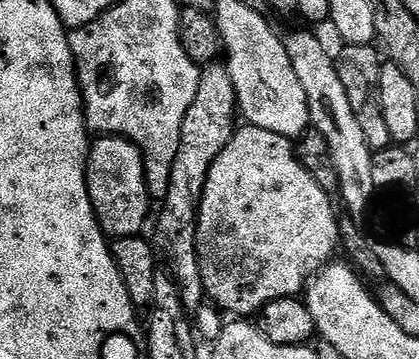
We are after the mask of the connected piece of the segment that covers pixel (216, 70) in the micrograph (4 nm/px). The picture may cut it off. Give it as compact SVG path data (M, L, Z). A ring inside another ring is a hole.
M208 64L201 69L198 92L194 95L194 104L182 120L182 136L178 140L178 156L174 156L174 168L170 168L170 188L162 200L160 219L156 222L154 245L168 261L167 273L178 284L178 296L182 296L185 310L195 312L206 304L202 268L196 247L196 223L200 216L202 196L206 192L206 176L214 160L230 144L238 129L238 107L234 80L230 80L227 65ZM237 118L237 122L236 122Z

